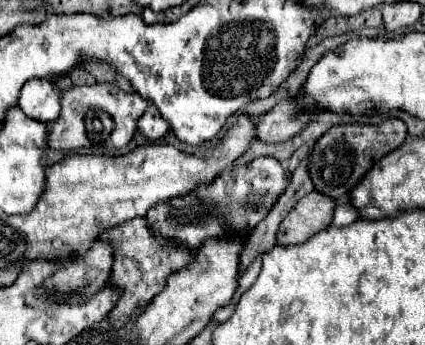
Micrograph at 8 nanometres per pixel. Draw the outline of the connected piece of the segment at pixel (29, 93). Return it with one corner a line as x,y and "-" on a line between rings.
31,79
21,89
19,107
27,117
41,123
55,121
61,113
61,89
55,83
45,83
45,79

